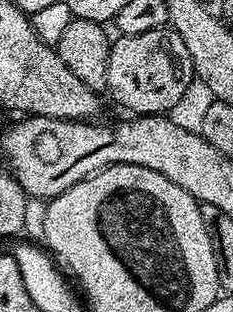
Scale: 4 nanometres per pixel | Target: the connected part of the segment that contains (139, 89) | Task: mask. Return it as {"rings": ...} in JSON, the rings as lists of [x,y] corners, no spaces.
{"rings":[[[164,28],[141,32],[141,36],[119,36],[112,41],[109,52],[107,90],[132,115],[166,115],[182,100],[195,78],[193,60],[185,40],[177,31]]]}

